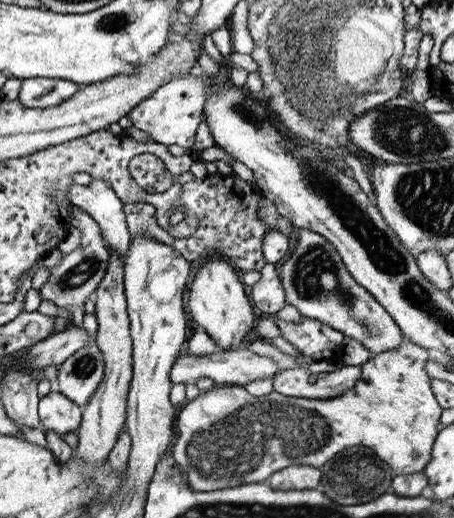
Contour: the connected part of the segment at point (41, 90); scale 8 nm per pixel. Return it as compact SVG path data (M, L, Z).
M26 78L21 80L18 103L26 108L50 108L70 99L78 85L60 78Z

